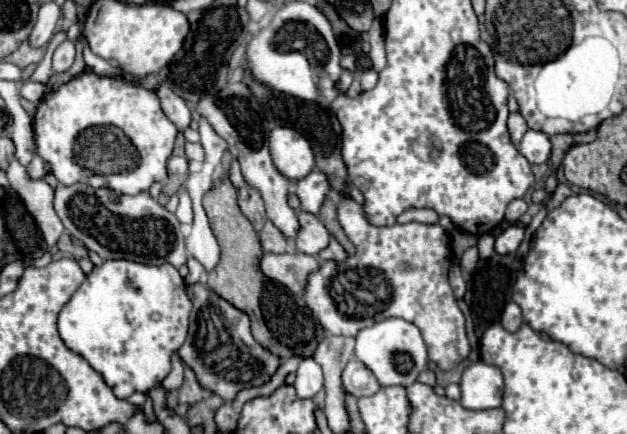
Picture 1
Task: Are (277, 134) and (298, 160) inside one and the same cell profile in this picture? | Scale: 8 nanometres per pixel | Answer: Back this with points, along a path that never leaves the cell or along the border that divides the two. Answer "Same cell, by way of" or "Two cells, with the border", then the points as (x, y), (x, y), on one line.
Same cell, by way of (289, 154)

